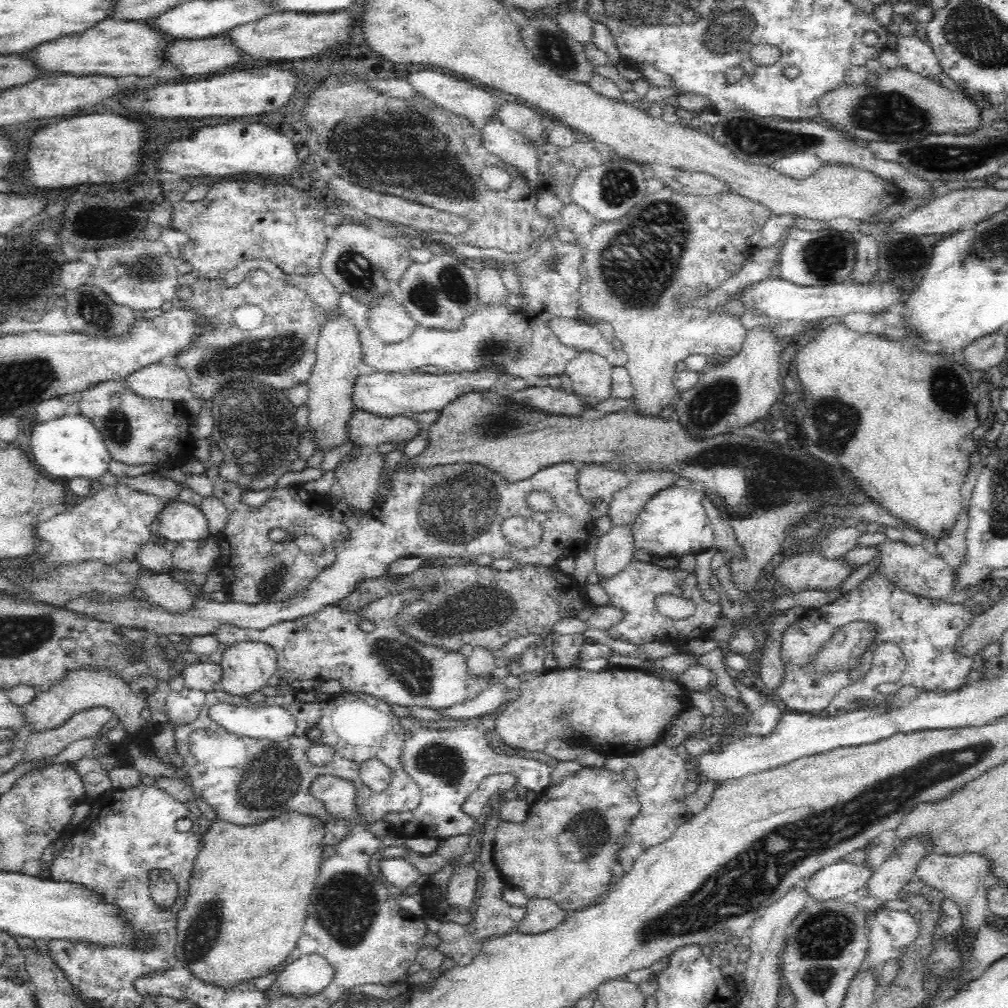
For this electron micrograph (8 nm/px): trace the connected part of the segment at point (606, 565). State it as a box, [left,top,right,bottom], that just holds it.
[595,524,635,576]

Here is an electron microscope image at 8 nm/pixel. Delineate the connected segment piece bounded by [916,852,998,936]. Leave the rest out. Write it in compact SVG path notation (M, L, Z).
M962 852L960 854L930 854L917 868L917 877L928 885L934 886L945 895L947 902L958 904L967 934L976 932L986 924L989 915L989 892L998 879L993 871L992 859L979 852Z

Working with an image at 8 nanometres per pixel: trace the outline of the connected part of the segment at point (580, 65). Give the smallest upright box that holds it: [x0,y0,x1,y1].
[518,9,593,83]

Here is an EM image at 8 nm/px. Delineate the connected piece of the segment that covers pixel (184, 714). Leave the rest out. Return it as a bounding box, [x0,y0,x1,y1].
[165,685,207,725]

